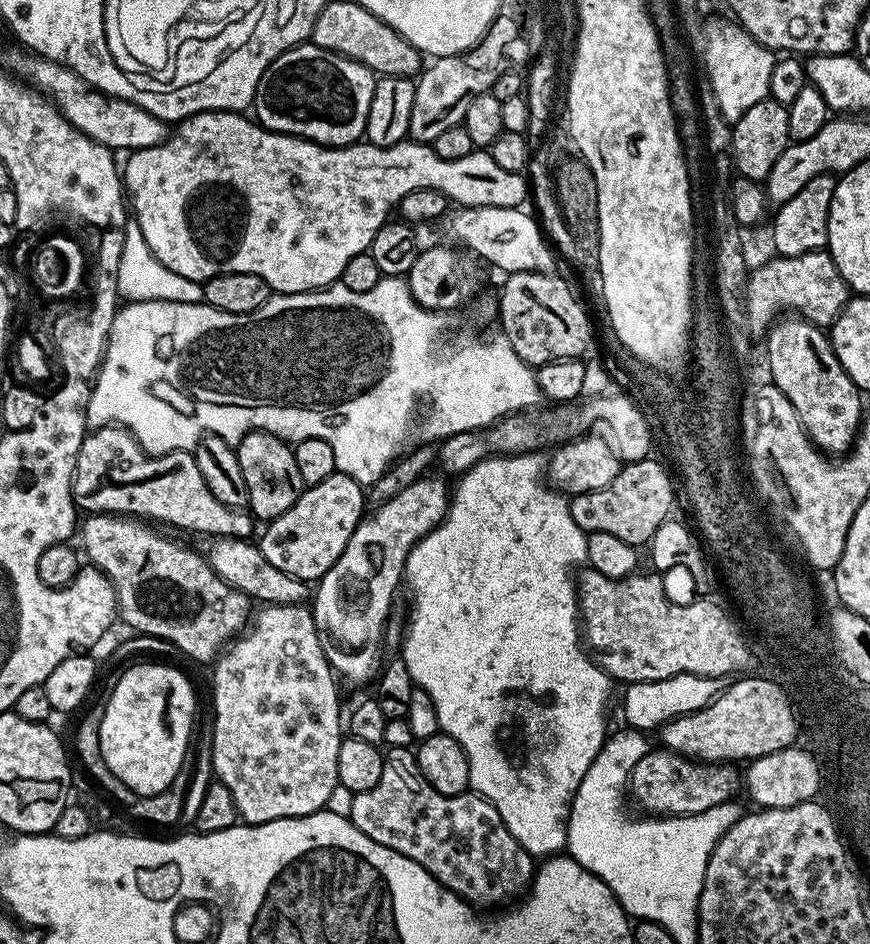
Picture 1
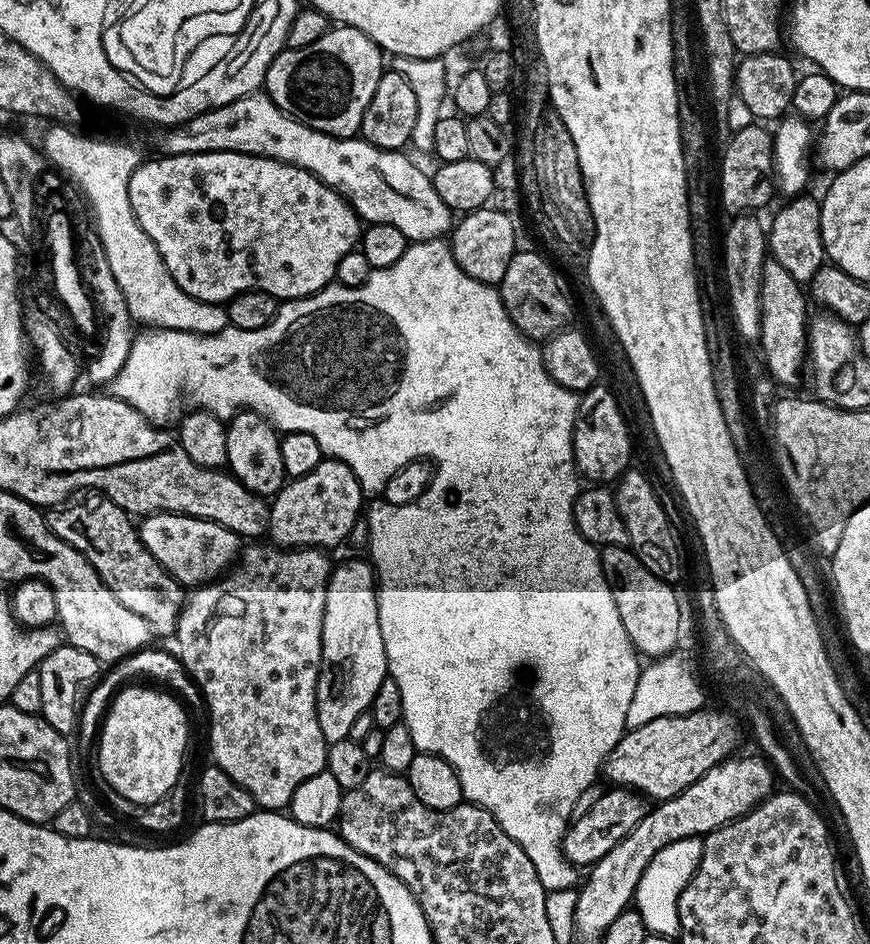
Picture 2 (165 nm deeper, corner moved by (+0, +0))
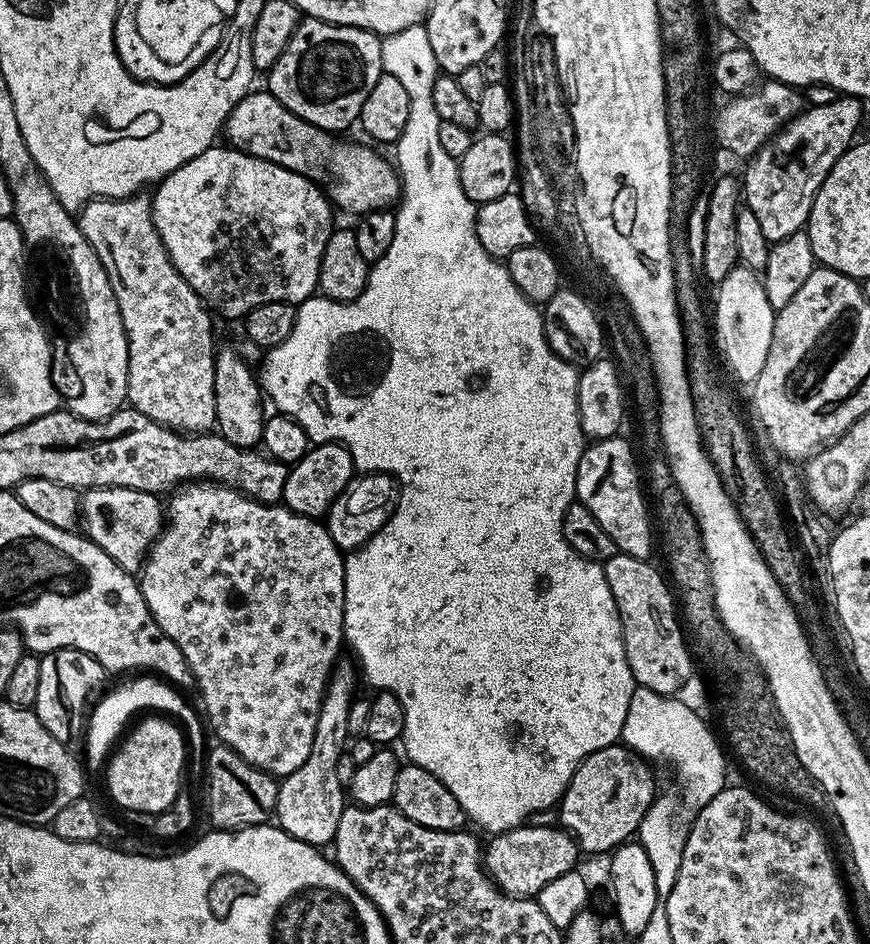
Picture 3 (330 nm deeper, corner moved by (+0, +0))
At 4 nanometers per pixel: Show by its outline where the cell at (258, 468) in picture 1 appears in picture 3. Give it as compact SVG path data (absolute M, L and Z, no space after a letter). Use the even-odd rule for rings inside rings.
M221 347L217 351L214 370L214 410L218 434L226 438L226 442L234 442L234 446L239 448L255 449L262 441L266 411L264 412L265 401L262 399L260 382L252 367L253 365L245 360L235 347Z

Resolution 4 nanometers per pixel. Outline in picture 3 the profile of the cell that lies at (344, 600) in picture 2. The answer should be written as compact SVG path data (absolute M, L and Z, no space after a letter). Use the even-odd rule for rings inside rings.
M346 660L339 661L332 671L332 676L328 681L327 690L324 692L322 702L322 710L319 711L318 726L315 727L314 743L310 748L310 756L306 761L294 770L294 774L290 774L281 779L277 785L276 803L274 805L274 818L276 816L277 825L284 832L292 837L298 838L307 844L316 847L328 845L335 839L338 828L338 821L346 807L346 792L344 785L338 781L338 758L344 755L350 737L346 727L349 708L356 698L356 676L358 680L358 672L355 665Z

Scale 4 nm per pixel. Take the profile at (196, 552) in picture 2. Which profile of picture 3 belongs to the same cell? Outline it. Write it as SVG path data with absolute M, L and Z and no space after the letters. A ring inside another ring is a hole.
M90 488L82 496L82 532L122 570L139 573L148 558L152 543L160 537L166 523L166 508L161 497L154 492L129 488Z

